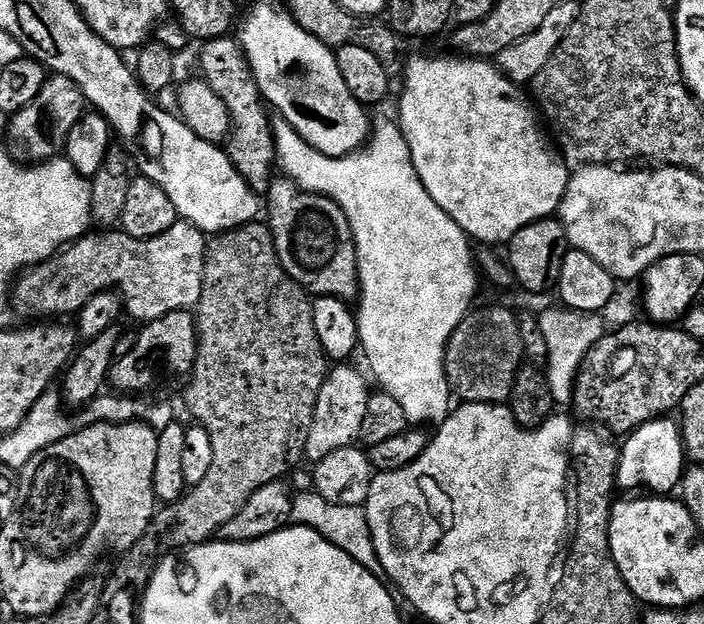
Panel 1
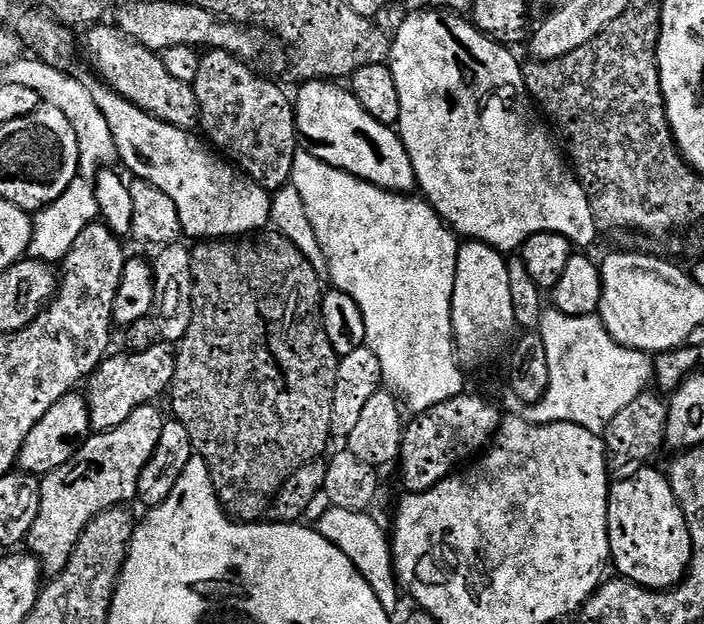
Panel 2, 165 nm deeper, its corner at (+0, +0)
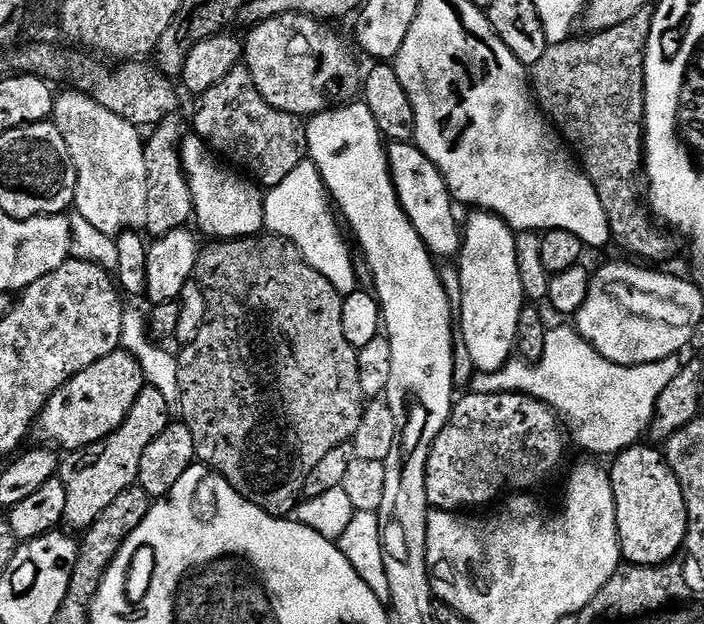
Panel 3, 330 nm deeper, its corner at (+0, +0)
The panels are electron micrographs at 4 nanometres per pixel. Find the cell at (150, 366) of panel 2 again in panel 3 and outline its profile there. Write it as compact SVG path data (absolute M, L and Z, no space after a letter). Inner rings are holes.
M117 350L111 352L106 358L94 362L86 370L82 370L74 378L70 378L53 396L46 402L46 406L40 411L38 428L44 431L44 436L48 440L57 440L64 447L64 450L79 450L89 448L91 444L104 440L112 432L118 431L126 422L134 402L144 391L146 381L144 372L128 352Z

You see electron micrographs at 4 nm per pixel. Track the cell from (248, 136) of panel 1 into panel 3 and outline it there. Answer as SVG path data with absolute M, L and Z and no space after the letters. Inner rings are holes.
M237 66L232 69L220 82L200 94L195 102L191 131L217 157L247 174L257 185L265 189L278 186L278 182L305 159L306 141L301 121L270 106L266 98L258 94L258 86L254 86L248 68Z

